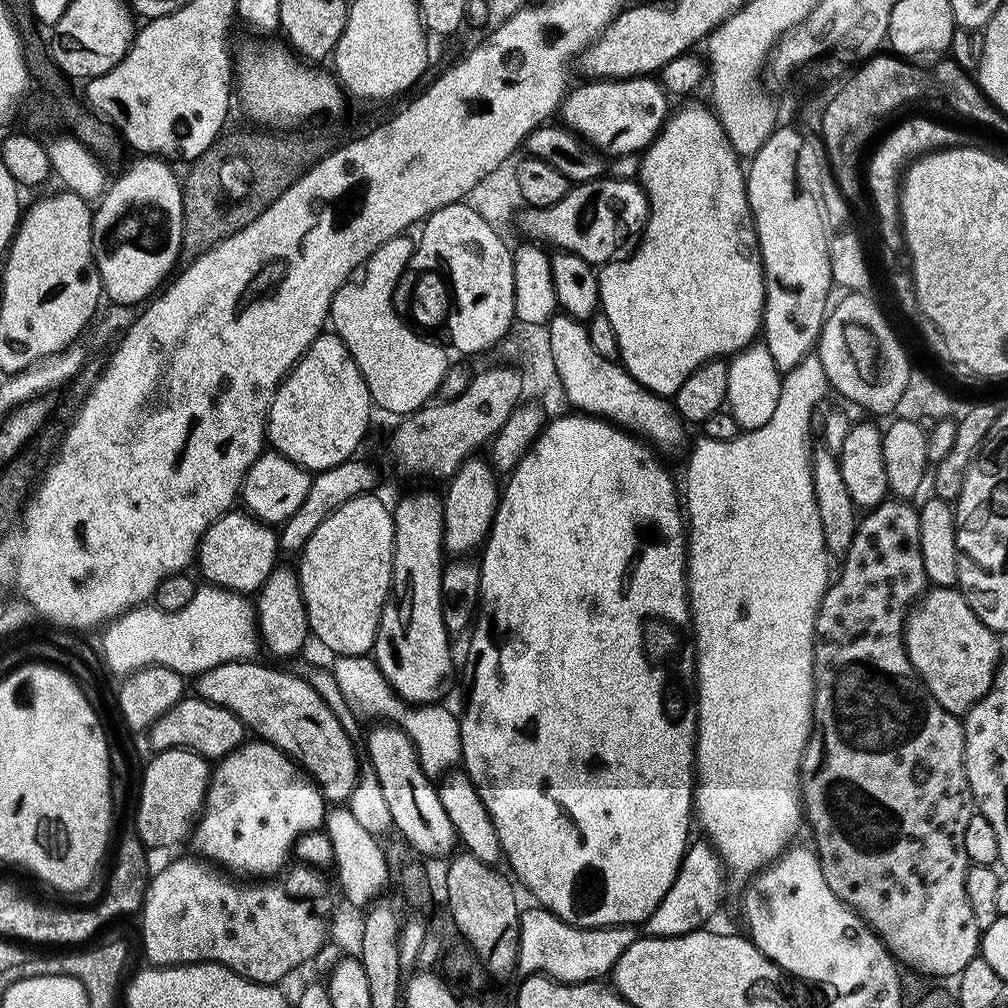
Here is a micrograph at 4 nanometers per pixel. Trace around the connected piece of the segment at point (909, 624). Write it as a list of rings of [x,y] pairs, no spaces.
[[[929,587],[909,611],[904,626],[904,645],[920,680],[930,690],[938,706],[959,717],[969,712],[983,698],[986,690],[990,690],[994,682],[994,674],[1002,663],[1000,640],[1001,637],[992,632],[990,626],[986,626],[986,622],[982,622],[982,618],[974,614],[974,610],[970,610],[966,598],[955,587]]]

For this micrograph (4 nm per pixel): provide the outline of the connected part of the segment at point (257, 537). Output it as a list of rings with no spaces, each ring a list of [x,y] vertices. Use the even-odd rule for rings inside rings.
[[[229,510],[223,516],[219,516],[214,523],[202,534],[200,545],[196,548],[194,557],[195,567],[200,567],[200,572],[205,576],[207,583],[213,588],[224,588],[228,592],[241,594],[255,594],[259,592],[266,578],[270,578],[272,571],[278,566],[278,553],[280,542],[278,532],[271,524],[263,524],[247,510]]]

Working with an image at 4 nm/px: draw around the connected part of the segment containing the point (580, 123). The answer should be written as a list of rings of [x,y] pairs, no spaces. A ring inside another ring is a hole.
[[[631,76],[625,80],[588,80],[571,89],[558,109],[559,119],[581,140],[605,157],[643,153],[656,140],[670,115],[670,97],[652,76]]]

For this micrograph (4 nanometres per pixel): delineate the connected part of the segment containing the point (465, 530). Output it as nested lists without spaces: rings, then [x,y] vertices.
[[[475,456],[468,459],[449,479],[446,494],[442,498],[443,506],[443,544],[445,551],[452,556],[464,556],[477,548],[487,539],[492,529],[493,518],[499,504],[499,483],[495,469],[487,460]]]

